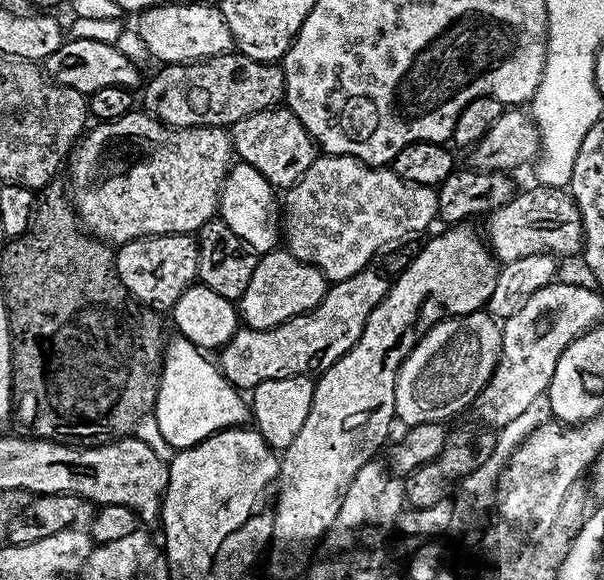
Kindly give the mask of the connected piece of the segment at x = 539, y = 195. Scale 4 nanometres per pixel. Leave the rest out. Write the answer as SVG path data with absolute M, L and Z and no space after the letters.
M536 187L518 191L512 200L488 213L484 221L487 247L502 265L535 258L540 252L576 257L582 251L583 214L577 209L572 194L565 188Z

